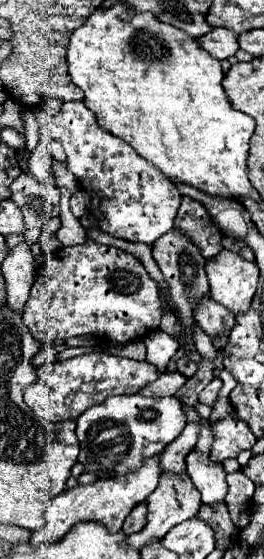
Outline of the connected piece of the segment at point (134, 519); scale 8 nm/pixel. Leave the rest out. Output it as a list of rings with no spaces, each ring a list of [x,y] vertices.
[[[141,502],[141,504],[137,504],[137,506],[131,510],[131,514],[125,518],[125,522],[123,522],[123,532],[125,532],[125,534],[139,532],[139,530],[143,528],[143,524],[145,524],[145,518],[147,518],[147,504]]]

